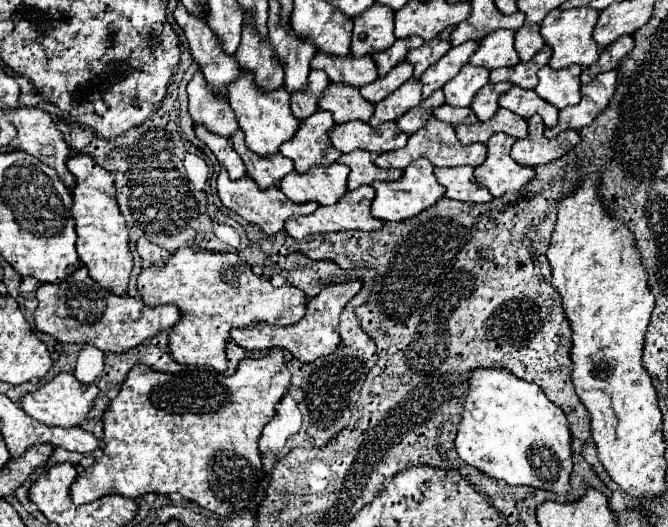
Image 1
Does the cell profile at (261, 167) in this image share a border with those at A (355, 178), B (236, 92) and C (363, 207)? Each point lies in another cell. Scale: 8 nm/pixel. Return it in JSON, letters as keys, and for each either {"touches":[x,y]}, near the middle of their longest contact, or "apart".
{"A":"apart","B":{"touches":[252,150]},"C":"apart"}

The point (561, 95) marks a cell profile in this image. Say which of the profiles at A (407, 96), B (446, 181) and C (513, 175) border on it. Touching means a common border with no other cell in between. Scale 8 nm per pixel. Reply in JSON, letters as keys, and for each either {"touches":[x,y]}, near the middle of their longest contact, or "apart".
{"A":"apart","B":"apart","C":"apart"}

